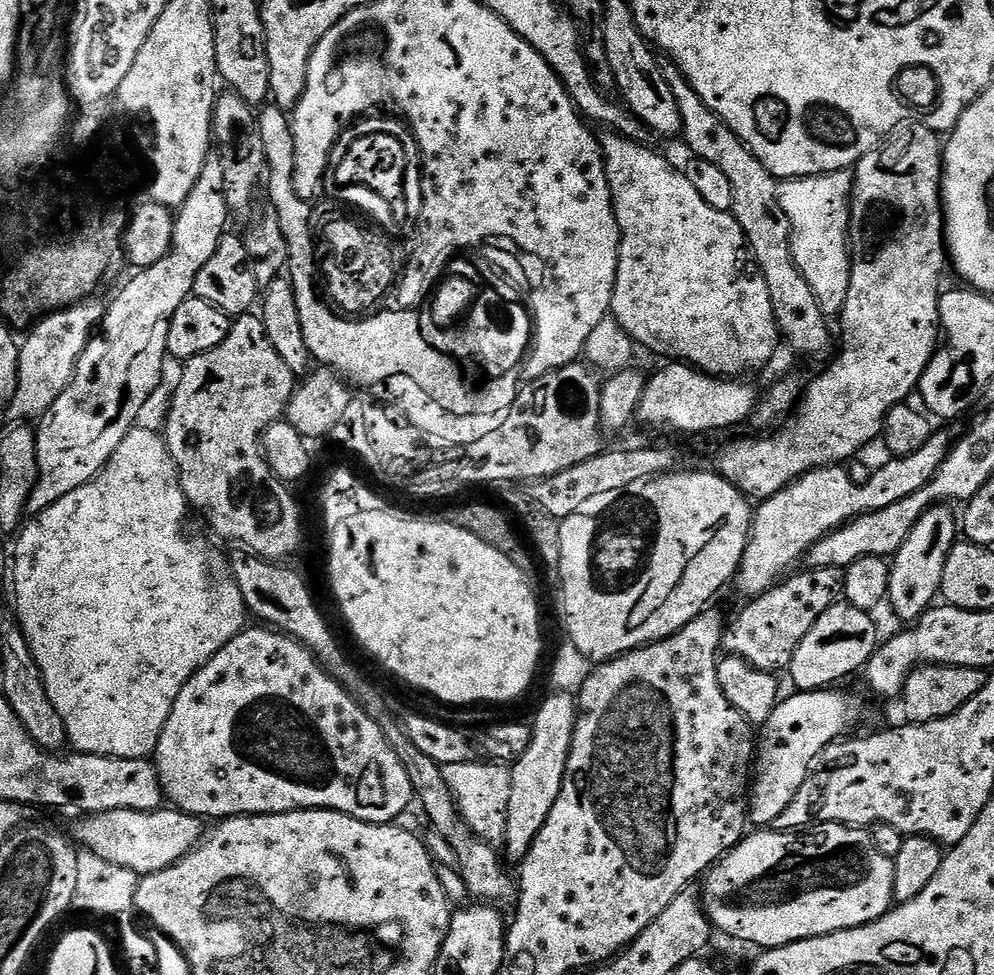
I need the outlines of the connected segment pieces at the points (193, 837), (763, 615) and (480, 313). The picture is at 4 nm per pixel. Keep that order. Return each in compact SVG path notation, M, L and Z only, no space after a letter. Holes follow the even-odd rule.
M161 806L154 812L110 810L80 818L74 840L81 849L94 852L143 878L158 870L166 870L197 847L205 835L204 824L201 817L191 816L172 806Z
M814 568L801 576L789 575L775 588L749 599L748 604L725 627L723 651L729 656L740 656L752 668L773 674L787 669L794 650L810 634L814 622L841 599L844 591L843 568ZM789 579L789 580L788 580Z
M523 305L516 307L512 312L512 328L497 326L492 330L492 336L484 332L482 317L486 315L485 309L472 308L468 312L468 317L464 320L464 325L452 324L449 328L443 328L443 323L430 324L430 332L424 336L430 342L430 346L435 352L442 352L446 356L455 358L461 365L477 364L480 368L485 368L489 372L489 377L504 378L523 365L529 351L530 341L533 334L532 318Z

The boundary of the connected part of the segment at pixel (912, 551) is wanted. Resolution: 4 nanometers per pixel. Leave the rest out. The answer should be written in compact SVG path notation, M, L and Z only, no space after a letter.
M951 507L927 508L922 518L918 518L914 530L910 530L904 545L896 551L894 563L890 568L886 604L887 607L892 607L893 614L900 620L919 620L923 612L933 607L935 600L932 599L940 596L942 566L946 566L946 554L950 554L952 545L958 540L958 516L948 508Z

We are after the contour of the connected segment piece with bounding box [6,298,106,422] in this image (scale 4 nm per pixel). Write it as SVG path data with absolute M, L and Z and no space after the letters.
M89 298L80 304L50 312L31 325L29 334L20 344L20 377L16 383L16 393L6 409L12 422L36 422L66 390L72 381L78 358L86 350L88 341L99 329L106 311L105 301Z

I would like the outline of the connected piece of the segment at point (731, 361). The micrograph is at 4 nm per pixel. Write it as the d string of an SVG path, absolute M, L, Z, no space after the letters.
M611 130L605 131L603 133L605 136L601 135L599 137L600 150L604 153L604 169L608 175L608 185L610 186L610 194L612 195L612 209L616 215L616 221L620 227L620 253L618 254L618 270L616 271L616 281L614 282L614 294L612 295L612 307L610 309L611 319L614 319L620 323L622 330L626 330L626 334L630 334L630 338L637 345L640 344L644 348L649 348L652 352L657 352L660 356L668 356L664 358L671 358L676 362L683 362L685 364L691 364L693 368L706 372L710 376L719 376L721 378L744 378L747 377L747 372L756 372L759 368L764 368L772 360L772 355L776 352L776 347L782 344L782 337L780 335L780 329L776 327L776 319L774 318L774 306L770 302L770 290L766 286L766 278L762 278L758 274L752 274L752 277L748 277L744 273L744 256L746 260L746 241L744 239L744 231L742 226L738 226L735 216L731 212L723 212L722 210L714 210L710 206L706 206L706 202L702 202L702 198L698 194L698 190L694 190L694 186L690 186L690 178L686 178L683 171L679 167L676 168L667 160L664 156L659 156L652 148L647 148L649 145L647 143L631 140L625 136L620 135L618 132L613 132Z

